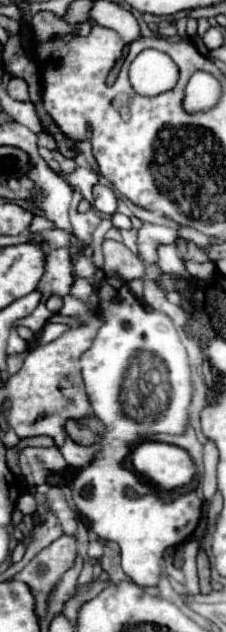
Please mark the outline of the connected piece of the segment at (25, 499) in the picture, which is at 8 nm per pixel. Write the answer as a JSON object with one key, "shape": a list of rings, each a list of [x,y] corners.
{"shape":[[[25,493],[19,497],[17,501],[17,509],[23,513],[23,515],[31,515],[35,513],[35,497],[31,493]]]}

